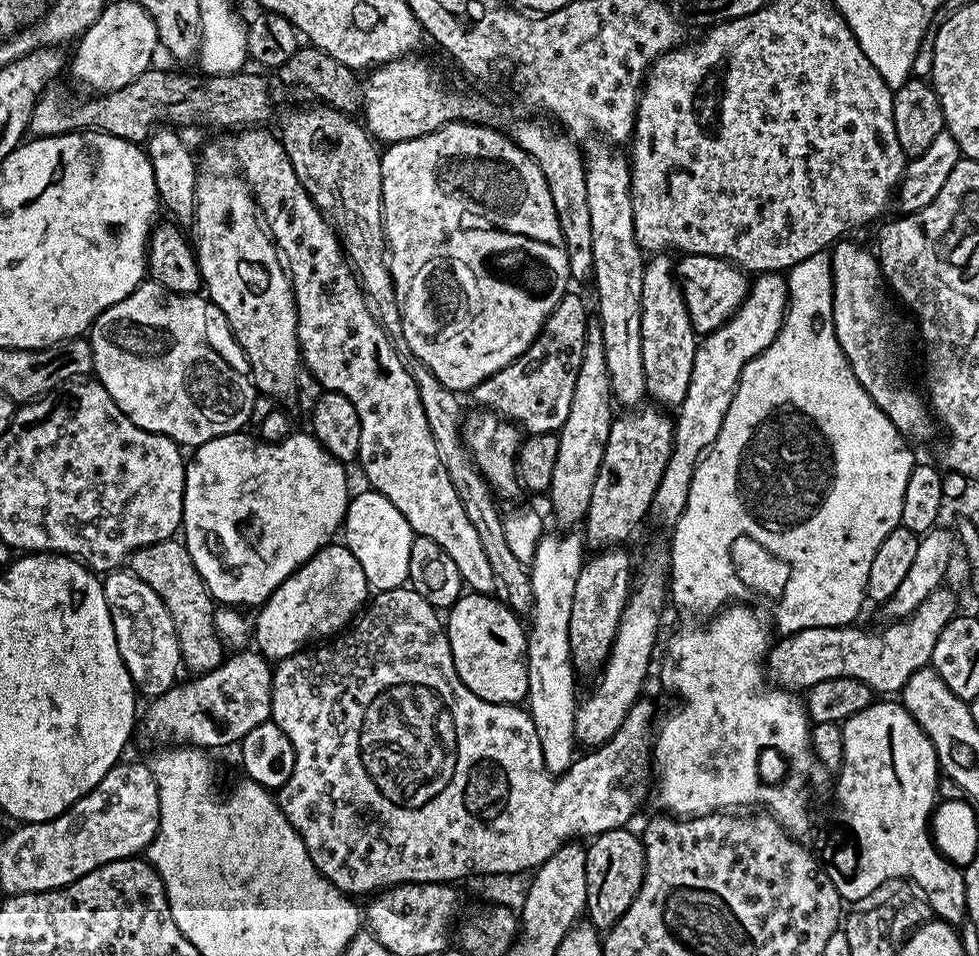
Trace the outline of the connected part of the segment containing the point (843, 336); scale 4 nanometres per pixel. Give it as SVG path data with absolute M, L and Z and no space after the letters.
M844 238L831 249L832 317L834 330L858 382L870 398L894 422L894 426L909 441L924 440L932 432L934 416L920 396L904 381L904 356L900 353L900 324L896 312L888 308L886 281L880 271L880 261L864 248Z

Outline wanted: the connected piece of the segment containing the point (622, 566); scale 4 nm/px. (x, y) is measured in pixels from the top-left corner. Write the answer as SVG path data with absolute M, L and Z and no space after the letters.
M620 546L605 548L583 561L578 582L574 582L574 603L570 606L568 633L573 669L595 673L603 669L612 652L612 643L620 629L620 619L634 583L632 560L624 550Z

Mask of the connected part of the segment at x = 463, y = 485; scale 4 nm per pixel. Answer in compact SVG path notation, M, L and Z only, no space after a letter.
M419 362L411 365L410 371L418 388L418 398L422 402L422 410L426 414L426 422L430 426L430 434L434 434L434 446L438 446L438 458L442 458L442 466L446 466L446 474L450 474L450 482L454 482L454 491L458 493L458 502L462 502L462 510L466 510L466 518L470 518L470 526L478 533L482 541L482 550L487 561L492 556L500 556L500 552L509 552L504 533L505 517L500 516L496 509L498 503L494 490L489 487L485 478L476 469L475 462L464 444L462 435L462 411L460 412L461 397L450 391L424 364Z

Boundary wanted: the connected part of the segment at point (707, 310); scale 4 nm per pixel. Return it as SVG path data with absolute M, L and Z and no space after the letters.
M681 255L674 275L684 295L692 329L697 334L707 334L721 328L748 297L750 280L744 269L722 256Z

